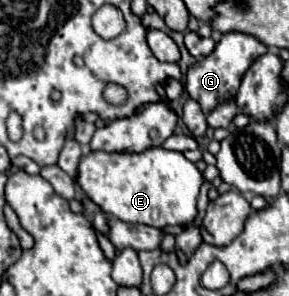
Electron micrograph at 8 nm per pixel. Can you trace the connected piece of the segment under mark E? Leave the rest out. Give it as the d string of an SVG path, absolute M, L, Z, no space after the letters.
M149 148L141 154L89 152L77 168L77 186L107 216L153 228L185 226L197 216L197 196L203 184L201 172L181 152Z

